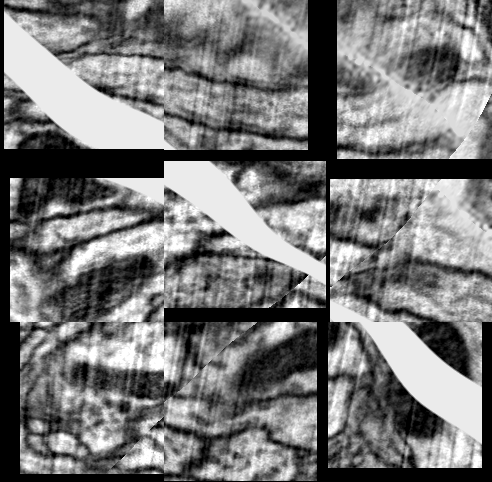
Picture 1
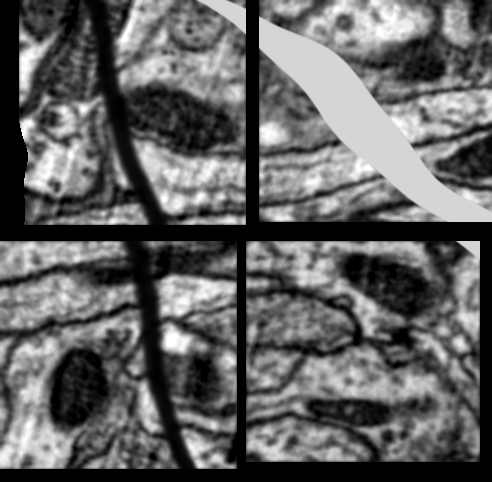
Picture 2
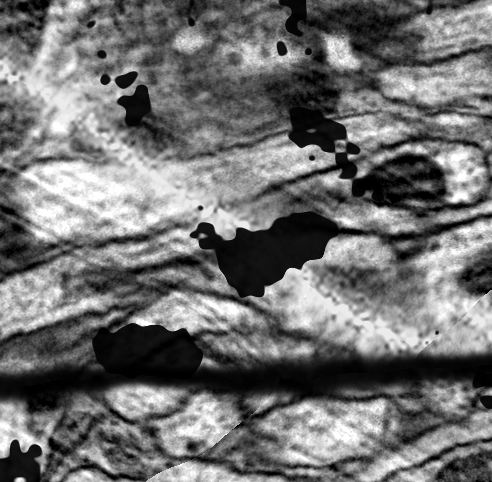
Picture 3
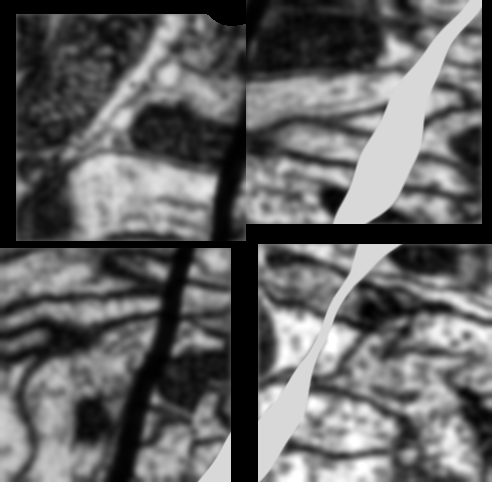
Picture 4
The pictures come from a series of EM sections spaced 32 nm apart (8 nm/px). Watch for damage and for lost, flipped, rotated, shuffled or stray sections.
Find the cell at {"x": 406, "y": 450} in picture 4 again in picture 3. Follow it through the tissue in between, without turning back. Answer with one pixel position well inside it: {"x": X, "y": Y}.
{"x": 411, "y": 405}

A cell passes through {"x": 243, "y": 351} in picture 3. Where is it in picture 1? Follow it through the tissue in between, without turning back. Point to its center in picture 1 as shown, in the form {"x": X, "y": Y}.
{"x": 204, "y": 284}

